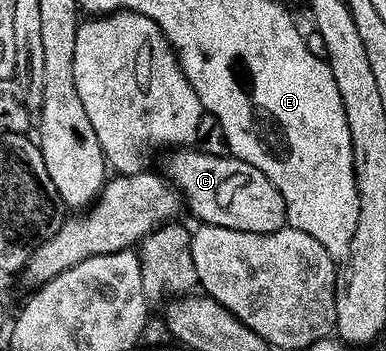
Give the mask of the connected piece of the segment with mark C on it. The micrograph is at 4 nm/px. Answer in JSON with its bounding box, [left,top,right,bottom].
[163,148,286,234]

